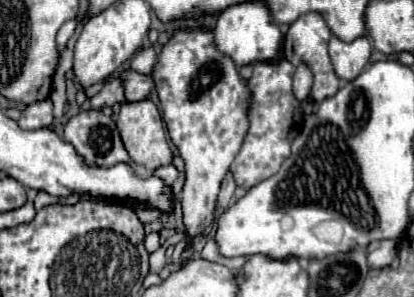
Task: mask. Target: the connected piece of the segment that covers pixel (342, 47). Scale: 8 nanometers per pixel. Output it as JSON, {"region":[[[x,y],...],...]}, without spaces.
{"region":[[[332,36],[330,48],[328,48],[336,74],[348,82],[352,78],[356,78],[356,74],[360,74],[360,70],[368,64],[370,50],[372,50],[372,46],[370,46],[368,36],[360,36],[354,42],[344,42],[344,40]]]}

